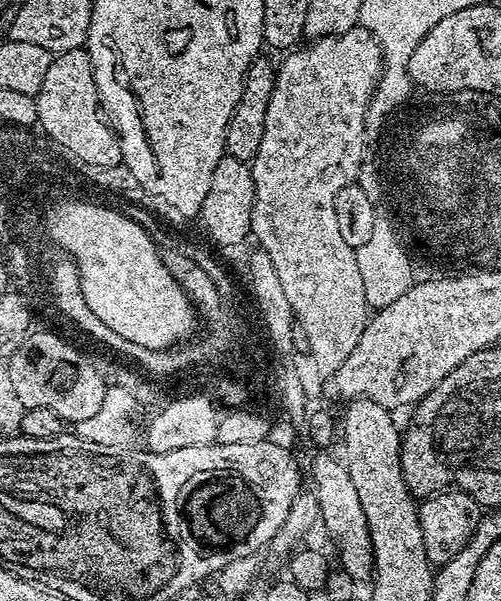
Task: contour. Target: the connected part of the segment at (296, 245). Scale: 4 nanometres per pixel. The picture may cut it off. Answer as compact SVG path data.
M357 25L351 27L341 35L323 35L320 39L311 40L309 47L301 46L292 49L283 56L284 59L276 67L276 80L274 89L270 93L270 101L266 105L266 129L262 129L262 145L258 145L258 153L252 158L251 169L254 177L254 209L252 210L252 235L257 239L259 250L264 251L274 263L274 270L278 273L278 281L282 281L282 293L286 293L286 301L290 301L295 322L304 330L304 339L308 342L306 352L310 357L316 358L316 367L320 367L320 375L327 380L335 376L339 367L343 365L350 353L354 351L360 336L364 332L370 318L370 308L366 301L366 293L363 292L361 274L358 273L358 261L353 247L346 245L342 238L342 232L338 230L338 217L334 217L334 197L338 197L338 189L355 180L360 163L366 159L364 147L364 118L368 100L372 98L382 79L382 56L380 46L372 34Z

